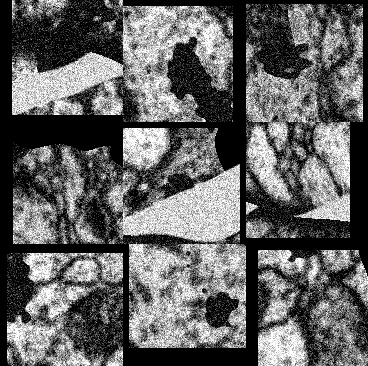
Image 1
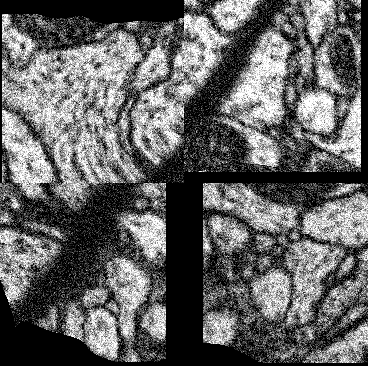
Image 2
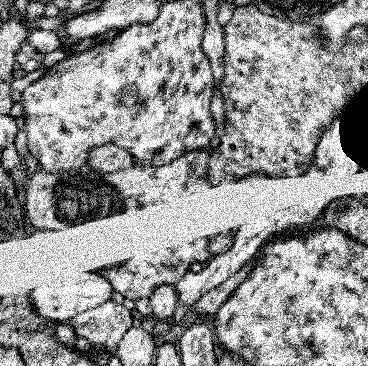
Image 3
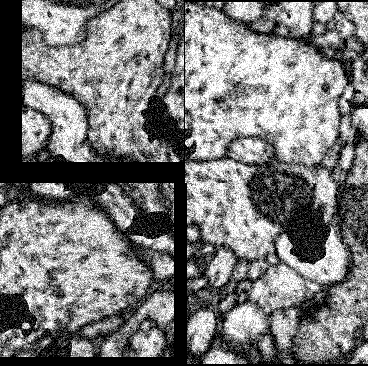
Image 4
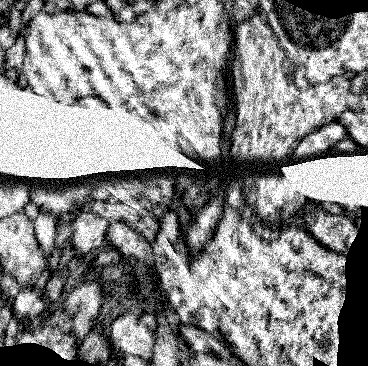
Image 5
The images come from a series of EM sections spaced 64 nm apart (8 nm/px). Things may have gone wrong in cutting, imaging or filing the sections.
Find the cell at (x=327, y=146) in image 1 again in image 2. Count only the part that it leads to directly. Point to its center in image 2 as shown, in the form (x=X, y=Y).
(x=312, y=263)

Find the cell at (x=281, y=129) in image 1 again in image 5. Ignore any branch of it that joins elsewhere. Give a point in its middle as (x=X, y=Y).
(x=90, y=229)

